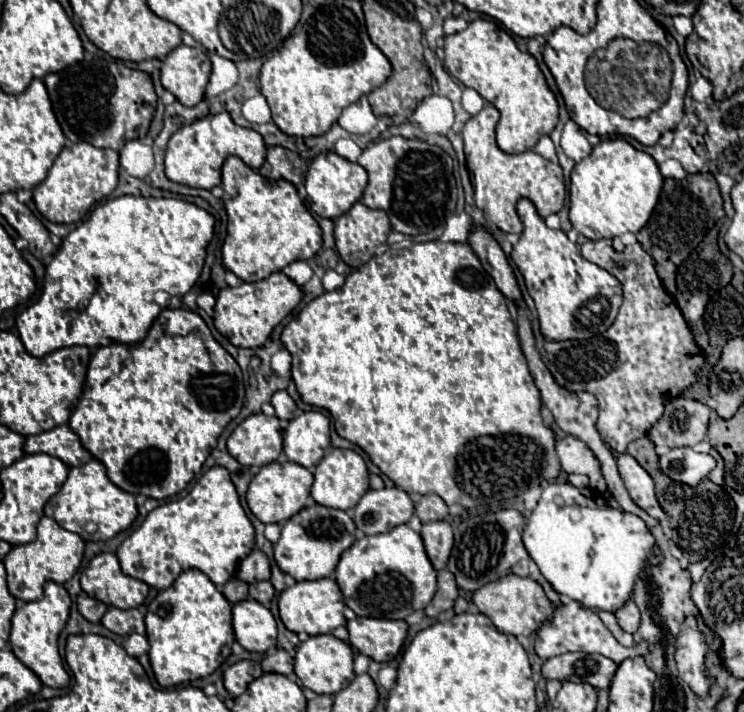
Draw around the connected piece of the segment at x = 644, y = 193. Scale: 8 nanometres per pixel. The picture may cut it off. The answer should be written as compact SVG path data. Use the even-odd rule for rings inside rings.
M608 139L600 141L594 151L576 163L572 169L572 183L570 183L570 223L572 227L588 239L612 239L624 233L638 233L652 215L652 209L658 201L662 191L664 177L658 171L658 163L646 153L634 149L626 139Z

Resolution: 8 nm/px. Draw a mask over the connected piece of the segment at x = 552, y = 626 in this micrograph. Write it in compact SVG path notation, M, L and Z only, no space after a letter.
M562 597L562 605L554 607L554 619L546 621L542 625L542 629L536 633L536 645L534 647L542 659L550 659L554 655L568 653L568 651L582 651L582 653L600 653L604 657L610 657L616 663L622 663L628 657L644 655L648 651L646 643L634 643L632 647L620 645L594 611L584 609L580 603L576 603L568 597Z

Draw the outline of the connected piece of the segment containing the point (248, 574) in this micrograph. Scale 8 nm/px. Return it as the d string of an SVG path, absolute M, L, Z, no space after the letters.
M254 549L242 563L238 569L238 577L246 583L258 583L258 581L266 581L270 579L270 559L260 551Z

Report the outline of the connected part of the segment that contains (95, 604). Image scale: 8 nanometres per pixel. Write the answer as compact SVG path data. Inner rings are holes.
M80 593L78 597L78 611L82 613L84 619L88 619L90 623L100 623L102 615L108 611L108 605L86 595L86 593Z

